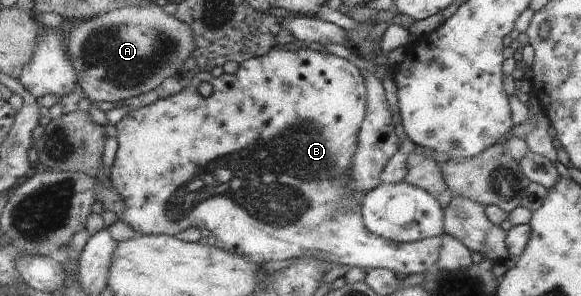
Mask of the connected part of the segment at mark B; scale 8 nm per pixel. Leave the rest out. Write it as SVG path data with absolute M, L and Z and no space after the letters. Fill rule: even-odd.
M274 47L268 54L259 58L252 58L239 65L235 74L222 76L210 72L196 74L191 86L184 88L178 95L171 95L156 103L132 110L126 114L116 125L119 150L116 161L110 169L110 181L115 190L122 196L126 205L124 222L130 224L142 234L168 234L175 236L186 231L189 227L206 227L216 237L215 246L230 253L246 256L251 262L264 265L270 261L282 259L302 258L303 256L320 256L324 261L333 261L335 264L370 267L373 269L392 270L396 273L416 275L426 273L436 268L441 254L443 236L431 237L410 243L383 238L370 231L363 219L361 210L361 197L355 190L355 159L359 150L359 135L362 124L367 116L367 89L365 78L360 69L352 62L346 61L330 52L317 52L312 49L298 51L284 51ZM207 81L213 87L212 93L203 97L198 93L198 85Z

